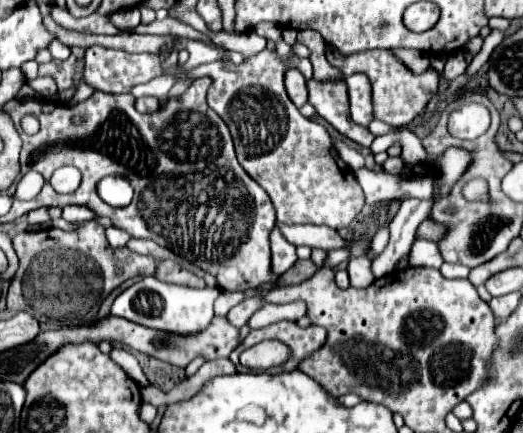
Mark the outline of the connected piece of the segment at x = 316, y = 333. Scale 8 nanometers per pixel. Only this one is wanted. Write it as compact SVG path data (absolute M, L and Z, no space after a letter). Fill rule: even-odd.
M281 321L281 323L269 325L269 327L259 329L259 331L251 331L251 333L241 341L241 345L231 353L231 357L229 357L229 359L235 363L237 371L243 373L243 365L239 363L239 355L241 355L245 349L249 349L249 345L255 345L255 343L259 343L259 341L263 341L263 339L279 339L279 341L283 341L285 345L289 345L291 351L293 351L293 357L291 357L285 365L269 369L269 373L273 373L273 375L277 373L277 375L279 375L279 373L283 373L283 371L295 371L295 369L299 369L299 363L301 363L305 357L309 357L309 355L313 355L315 351L319 351L321 345L325 345L327 331L321 329L321 327L301 329L301 327L297 327L295 323L289 323L289 321Z

